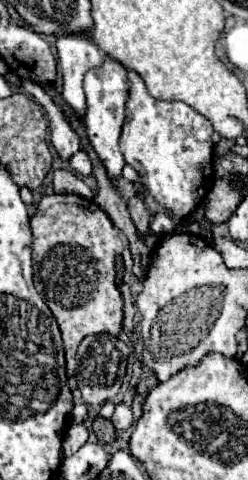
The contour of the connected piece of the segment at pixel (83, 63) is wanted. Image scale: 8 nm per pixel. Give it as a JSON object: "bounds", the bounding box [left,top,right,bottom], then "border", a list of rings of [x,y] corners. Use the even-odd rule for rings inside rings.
{"bounds":[56,33,102,117],"border":[[[84,33],[56,37],[56,51],[62,69],[62,97],[80,117],[84,117],[86,97],[82,79],[88,69],[102,65],[102,53]]]}

